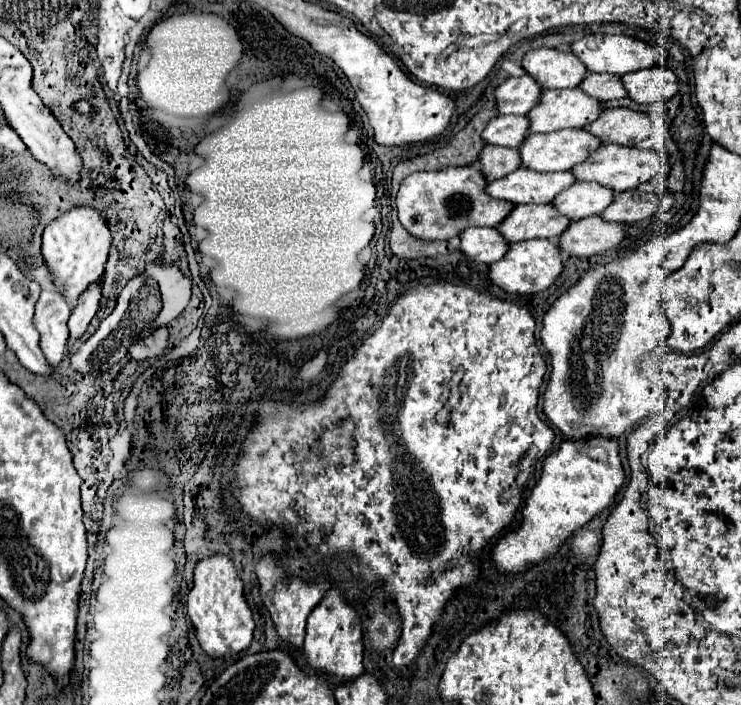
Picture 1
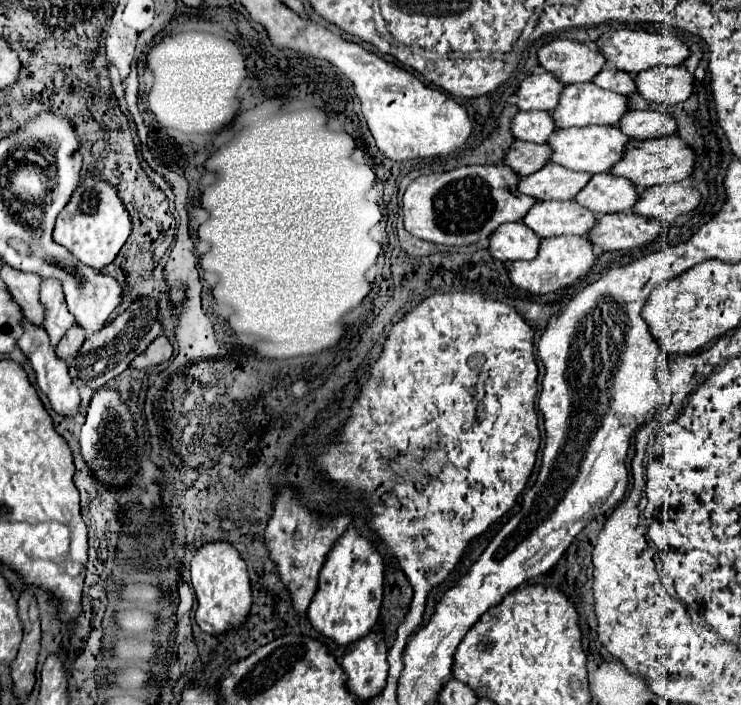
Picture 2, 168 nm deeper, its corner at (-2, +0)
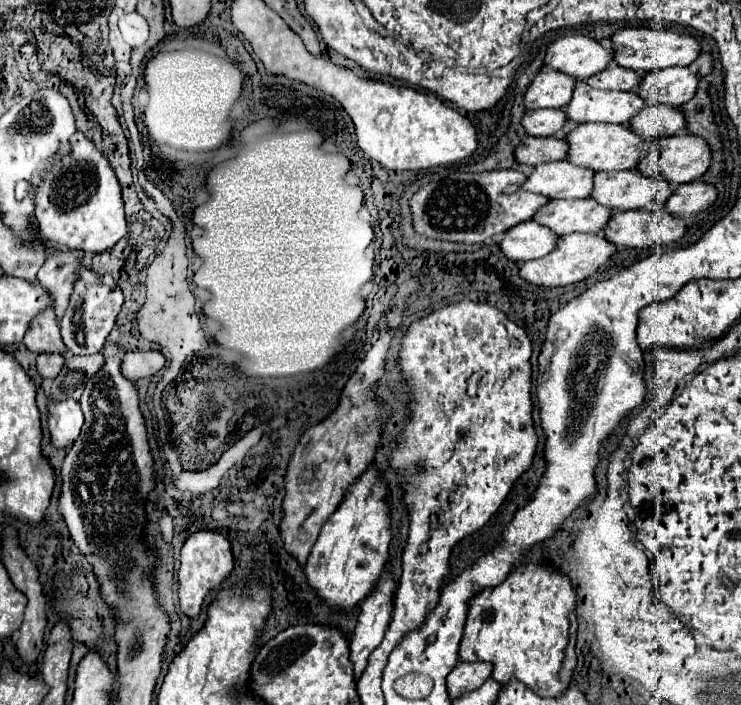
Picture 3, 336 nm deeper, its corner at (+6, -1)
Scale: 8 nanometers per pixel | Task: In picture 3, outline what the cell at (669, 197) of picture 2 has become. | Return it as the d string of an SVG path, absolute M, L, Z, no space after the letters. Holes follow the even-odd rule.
M701 179L691 181L687 185L679 185L677 191L671 193L671 199L667 199L665 209L667 213L673 213L677 217L695 215L705 211L717 197L717 191L711 183L705 183Z

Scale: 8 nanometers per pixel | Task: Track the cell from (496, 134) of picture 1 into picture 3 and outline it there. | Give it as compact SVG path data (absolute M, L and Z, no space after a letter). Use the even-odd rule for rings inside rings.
M535 109L535 111L525 113L523 127L525 127L527 135L551 137L563 127L565 121L567 119L561 109Z

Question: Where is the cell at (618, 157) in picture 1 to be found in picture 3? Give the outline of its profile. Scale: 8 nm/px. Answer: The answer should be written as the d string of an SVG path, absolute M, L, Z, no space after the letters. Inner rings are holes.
M693 135L663 137L659 153L645 151L643 159L637 163L637 171L643 175L663 175L671 187L697 181L709 169L711 151L709 145Z

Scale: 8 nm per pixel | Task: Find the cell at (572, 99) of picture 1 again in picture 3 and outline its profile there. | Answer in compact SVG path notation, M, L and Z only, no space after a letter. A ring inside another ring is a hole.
M577 81L573 99L563 107L575 123L629 123L647 103L635 91L601 91L585 81Z

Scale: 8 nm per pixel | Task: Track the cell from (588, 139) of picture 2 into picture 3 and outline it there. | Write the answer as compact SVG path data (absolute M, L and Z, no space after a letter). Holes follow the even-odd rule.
M583 123L567 133L569 143L567 161L587 167L591 171L615 171L615 169L635 169L641 153L645 151L645 141L629 131L625 125L603 125L603 123Z

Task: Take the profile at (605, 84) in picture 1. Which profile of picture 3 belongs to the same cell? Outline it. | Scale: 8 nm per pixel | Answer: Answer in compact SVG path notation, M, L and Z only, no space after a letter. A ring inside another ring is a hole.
M609 65L601 73L587 79L587 83L597 89L601 89L601 87L637 87L639 81L641 81L639 73L623 69L619 65Z

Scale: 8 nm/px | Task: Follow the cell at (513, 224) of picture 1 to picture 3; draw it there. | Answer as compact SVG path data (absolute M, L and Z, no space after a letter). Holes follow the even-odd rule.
M589 197L583 199L551 199L543 205L533 221L551 227L557 235L567 233L599 233L611 217L611 211Z

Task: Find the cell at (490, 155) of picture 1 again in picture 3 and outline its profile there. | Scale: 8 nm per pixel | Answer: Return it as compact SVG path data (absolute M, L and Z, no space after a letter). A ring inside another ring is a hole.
M523 137L519 147L515 149L515 161L519 165L537 167L539 163L559 161L567 157L567 143L555 137Z

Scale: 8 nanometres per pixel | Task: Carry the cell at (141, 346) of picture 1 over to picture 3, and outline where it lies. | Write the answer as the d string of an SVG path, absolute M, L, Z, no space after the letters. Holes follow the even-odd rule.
M129 351L123 357L121 371L125 379L137 381L141 377L153 377L159 369L163 369L165 357L159 351Z

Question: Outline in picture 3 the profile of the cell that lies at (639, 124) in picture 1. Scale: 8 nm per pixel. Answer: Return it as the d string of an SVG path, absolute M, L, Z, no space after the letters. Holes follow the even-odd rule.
M669 105L647 107L629 121L629 129L643 139L669 137L685 129L685 119L681 111Z

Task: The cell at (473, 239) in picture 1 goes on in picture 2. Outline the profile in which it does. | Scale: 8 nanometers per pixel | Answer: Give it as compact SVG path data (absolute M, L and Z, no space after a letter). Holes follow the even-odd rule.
M523 222L503 224L489 238L489 254L501 262L533 260L537 256L541 236Z

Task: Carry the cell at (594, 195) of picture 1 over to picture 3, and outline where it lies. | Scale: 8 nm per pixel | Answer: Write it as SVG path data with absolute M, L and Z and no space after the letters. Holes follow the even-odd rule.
M635 169L595 173L591 191L591 199L613 211L663 207L669 195L671 187L663 177L647 179Z

